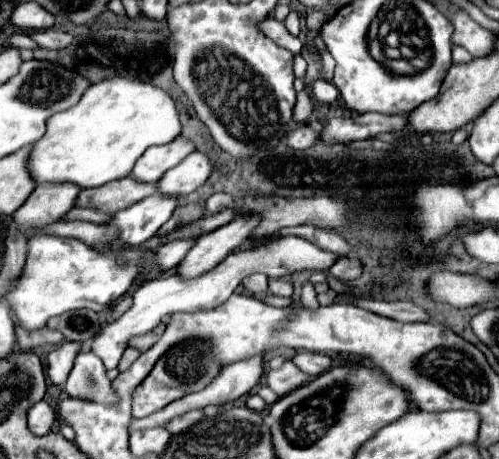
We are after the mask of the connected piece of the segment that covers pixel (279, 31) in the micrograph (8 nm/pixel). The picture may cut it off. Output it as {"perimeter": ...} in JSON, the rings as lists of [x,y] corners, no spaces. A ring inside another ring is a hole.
{"perimeter":[[[266,19],[266,21],[260,25],[260,29],[262,29],[262,33],[268,35],[274,43],[278,43],[280,47],[292,51],[294,55],[298,55],[298,53],[302,51],[302,41],[300,41],[298,37],[290,35],[288,29],[284,27],[284,23],[274,21],[274,19]]]}

